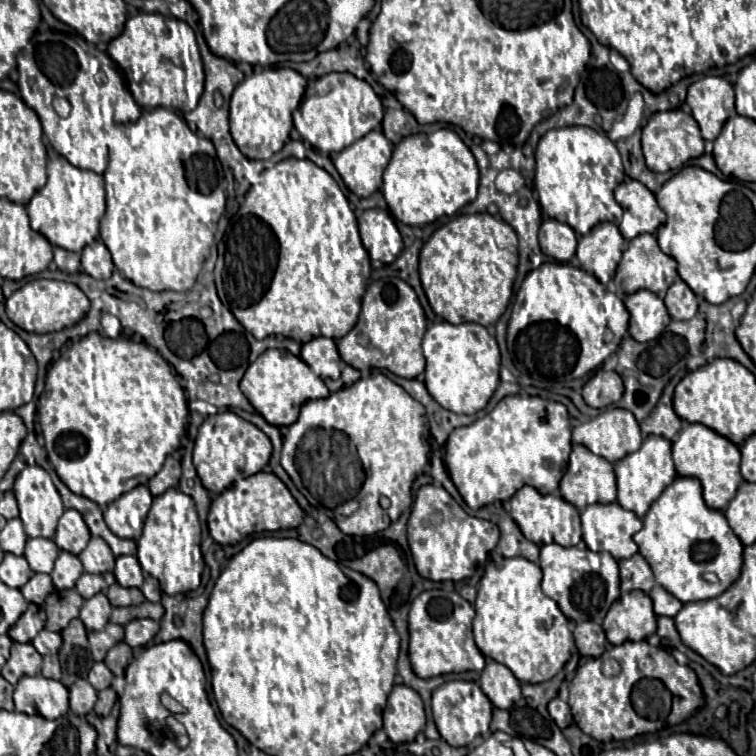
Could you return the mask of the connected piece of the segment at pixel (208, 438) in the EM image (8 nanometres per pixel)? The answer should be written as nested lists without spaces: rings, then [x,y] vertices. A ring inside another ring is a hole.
[[[225,411],[207,417],[199,427],[193,449],[193,465],[197,469],[203,487],[219,495],[237,479],[263,471],[269,465],[271,451],[273,451],[271,441],[261,429],[257,429],[253,423],[241,419],[235,413]]]

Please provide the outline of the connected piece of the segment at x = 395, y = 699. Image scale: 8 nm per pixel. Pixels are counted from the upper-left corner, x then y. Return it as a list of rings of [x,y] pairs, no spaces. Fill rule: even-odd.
[[[395,685],[383,713],[383,729],[393,743],[411,743],[425,729],[425,709],[417,691]]]

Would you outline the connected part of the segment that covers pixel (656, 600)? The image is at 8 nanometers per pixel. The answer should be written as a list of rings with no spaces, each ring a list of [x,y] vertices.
[[[655,585],[649,593],[649,597],[653,599],[653,609],[655,609],[655,615],[663,615],[663,617],[675,617],[683,603],[679,599],[675,599],[671,593],[667,593],[661,585]]]

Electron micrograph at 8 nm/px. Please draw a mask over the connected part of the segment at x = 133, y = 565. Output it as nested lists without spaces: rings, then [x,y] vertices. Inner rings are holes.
[[[133,555],[117,557],[113,575],[121,587],[141,587],[141,583],[143,583],[143,569],[141,569],[137,557],[133,557]]]

